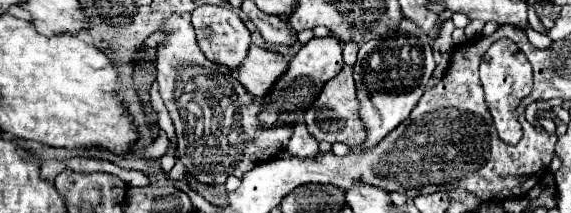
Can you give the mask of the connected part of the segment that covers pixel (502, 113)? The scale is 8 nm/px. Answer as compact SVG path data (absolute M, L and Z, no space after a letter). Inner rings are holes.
M501 39L501 41L493 43L487 49L487 53L483 55L479 75L481 75L481 85L483 85L483 91L485 91L485 103L487 103L487 109L489 109L491 117L493 117L493 123L497 127L499 139L503 143L515 145L523 135L521 125L517 123L515 107L529 93L525 89L533 87L533 73L531 73L529 61L525 59L525 55L517 49L517 45L513 41ZM517 89L523 89L523 91L517 93Z

